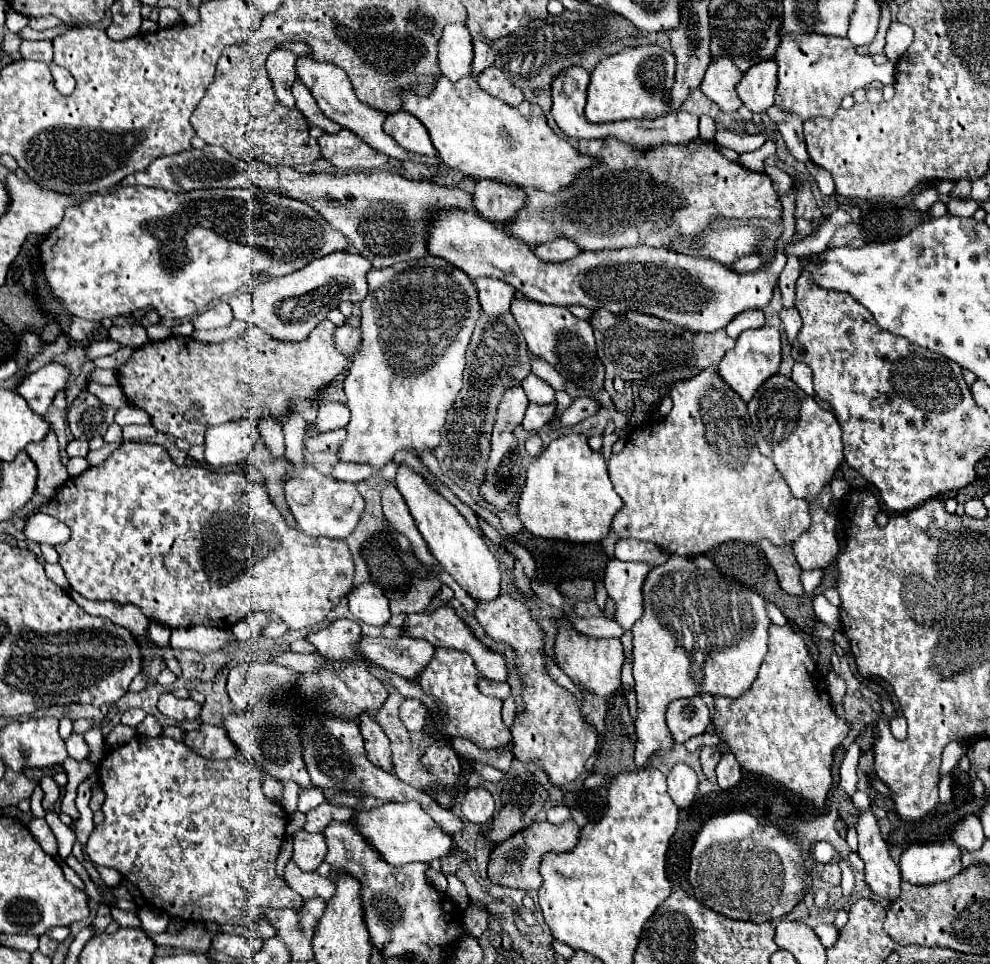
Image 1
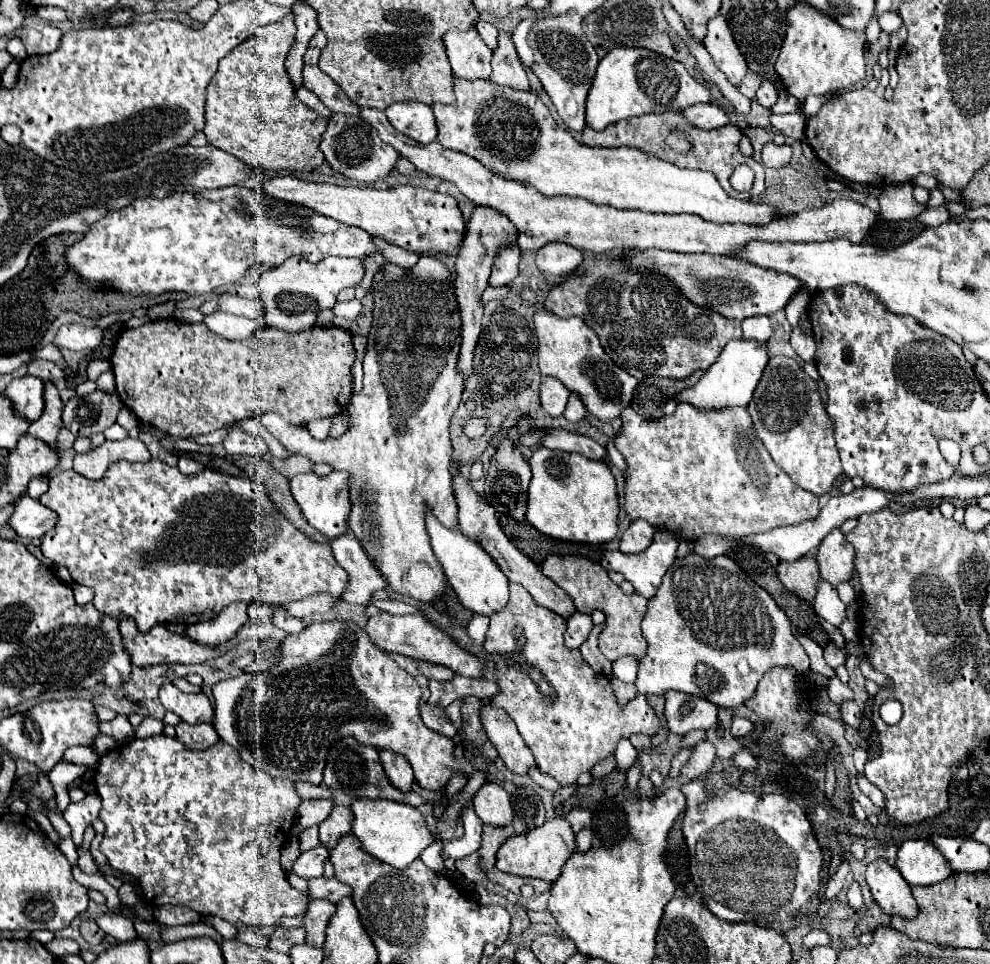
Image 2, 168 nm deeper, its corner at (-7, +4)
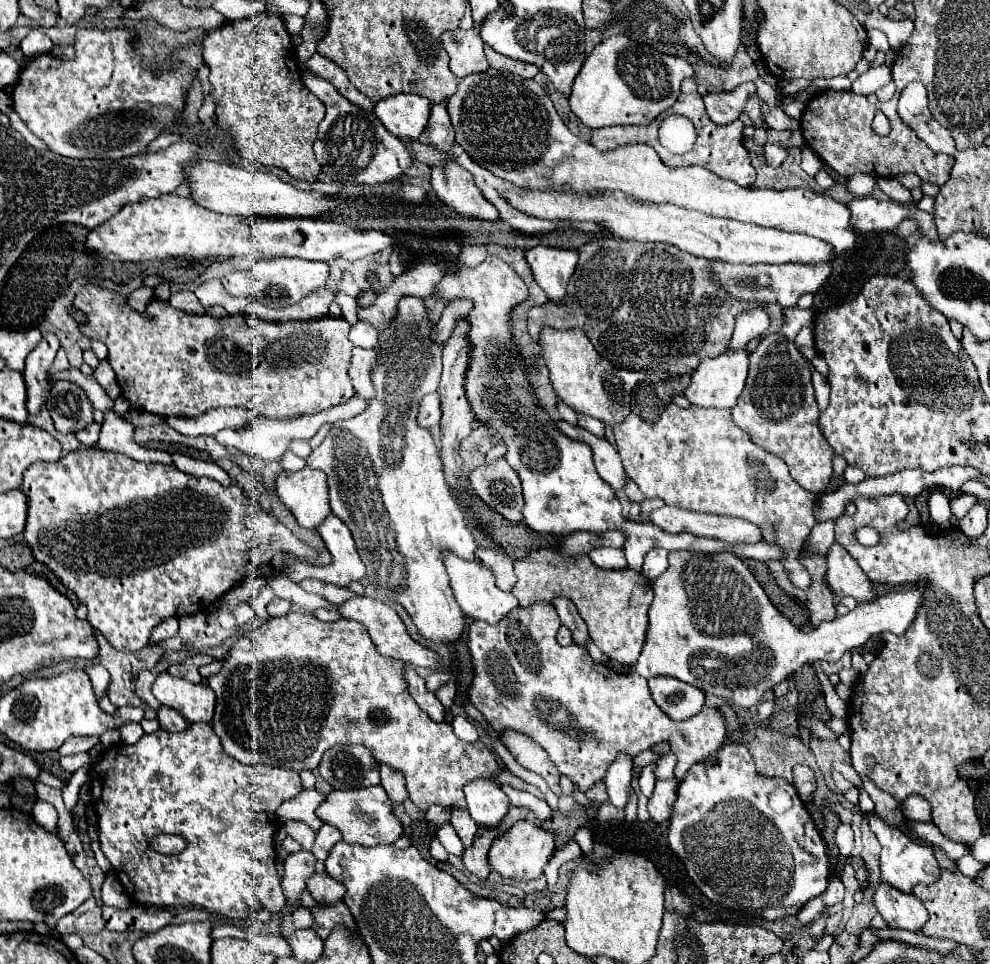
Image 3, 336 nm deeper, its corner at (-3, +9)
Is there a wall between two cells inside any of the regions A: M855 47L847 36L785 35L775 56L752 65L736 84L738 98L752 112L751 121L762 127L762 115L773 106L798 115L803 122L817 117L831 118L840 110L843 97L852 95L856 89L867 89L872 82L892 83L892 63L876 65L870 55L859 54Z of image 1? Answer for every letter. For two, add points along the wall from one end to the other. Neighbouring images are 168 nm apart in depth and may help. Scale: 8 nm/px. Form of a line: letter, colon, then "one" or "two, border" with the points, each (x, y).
A: two, border (775, 56), (777, 85), (774, 92), (773, 105)

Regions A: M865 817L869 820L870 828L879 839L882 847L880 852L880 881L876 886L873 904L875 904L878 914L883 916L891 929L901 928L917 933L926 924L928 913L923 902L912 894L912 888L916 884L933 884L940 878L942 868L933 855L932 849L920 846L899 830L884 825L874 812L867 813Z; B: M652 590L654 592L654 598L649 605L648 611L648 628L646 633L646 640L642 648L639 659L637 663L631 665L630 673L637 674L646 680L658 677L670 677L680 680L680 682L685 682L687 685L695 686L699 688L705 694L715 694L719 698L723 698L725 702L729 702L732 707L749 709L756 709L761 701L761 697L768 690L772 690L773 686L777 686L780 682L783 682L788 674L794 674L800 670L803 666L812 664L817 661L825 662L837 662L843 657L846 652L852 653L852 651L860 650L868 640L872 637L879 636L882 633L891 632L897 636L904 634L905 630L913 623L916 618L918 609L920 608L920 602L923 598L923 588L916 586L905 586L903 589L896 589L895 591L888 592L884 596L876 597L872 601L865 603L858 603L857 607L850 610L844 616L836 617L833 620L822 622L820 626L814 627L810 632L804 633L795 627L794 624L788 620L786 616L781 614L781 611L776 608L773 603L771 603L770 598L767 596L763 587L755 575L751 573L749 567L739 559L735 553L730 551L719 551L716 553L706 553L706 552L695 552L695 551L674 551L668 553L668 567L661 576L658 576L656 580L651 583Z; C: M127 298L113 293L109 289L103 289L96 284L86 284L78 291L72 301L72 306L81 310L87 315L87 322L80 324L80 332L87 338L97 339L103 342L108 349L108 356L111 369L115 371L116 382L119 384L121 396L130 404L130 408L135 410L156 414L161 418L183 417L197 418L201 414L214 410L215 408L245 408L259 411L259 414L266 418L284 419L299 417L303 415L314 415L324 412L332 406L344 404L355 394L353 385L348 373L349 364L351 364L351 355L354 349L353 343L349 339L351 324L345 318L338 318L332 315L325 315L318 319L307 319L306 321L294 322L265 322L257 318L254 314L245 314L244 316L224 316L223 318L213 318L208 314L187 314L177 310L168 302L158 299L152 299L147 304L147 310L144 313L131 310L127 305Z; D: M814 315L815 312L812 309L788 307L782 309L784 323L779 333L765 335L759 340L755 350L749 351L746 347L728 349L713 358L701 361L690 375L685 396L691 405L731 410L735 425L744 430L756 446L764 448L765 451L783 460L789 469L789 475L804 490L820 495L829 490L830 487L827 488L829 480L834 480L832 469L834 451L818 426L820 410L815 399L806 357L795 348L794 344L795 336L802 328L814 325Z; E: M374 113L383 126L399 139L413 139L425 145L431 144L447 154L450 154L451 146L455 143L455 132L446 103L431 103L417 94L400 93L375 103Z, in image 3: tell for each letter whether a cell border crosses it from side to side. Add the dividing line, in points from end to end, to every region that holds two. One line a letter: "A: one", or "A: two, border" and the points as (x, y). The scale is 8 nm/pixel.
A: two, border (880, 881), (886, 881), (903, 891), (911, 893)
B: one
C: one
D: two, border (752, 351), (749, 354), (744, 388), (738, 395), (731, 410)
E: two, border (432, 103), (430, 105), (428, 121), (418, 139)

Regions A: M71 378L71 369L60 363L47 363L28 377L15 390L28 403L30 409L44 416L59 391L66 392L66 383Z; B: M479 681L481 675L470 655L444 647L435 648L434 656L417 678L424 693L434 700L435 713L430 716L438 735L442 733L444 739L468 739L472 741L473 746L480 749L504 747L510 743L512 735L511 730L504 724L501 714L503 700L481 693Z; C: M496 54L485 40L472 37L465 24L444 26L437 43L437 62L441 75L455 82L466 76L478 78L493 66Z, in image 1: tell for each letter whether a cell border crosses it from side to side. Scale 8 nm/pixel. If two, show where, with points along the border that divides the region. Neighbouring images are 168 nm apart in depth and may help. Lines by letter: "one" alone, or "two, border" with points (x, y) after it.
A: one
B: one
C: two, border (473, 37), (471, 41), (471, 75)

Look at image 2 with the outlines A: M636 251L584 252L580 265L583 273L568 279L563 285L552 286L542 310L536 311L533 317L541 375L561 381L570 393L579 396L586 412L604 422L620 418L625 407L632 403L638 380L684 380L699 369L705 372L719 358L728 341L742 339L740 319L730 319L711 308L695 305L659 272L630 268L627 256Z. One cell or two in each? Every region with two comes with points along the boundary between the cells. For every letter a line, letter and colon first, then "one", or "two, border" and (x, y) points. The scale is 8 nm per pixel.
A: two, border (542, 310), (562, 318), (580, 318), (598, 336), (604, 352), (618, 366), (638, 379)

